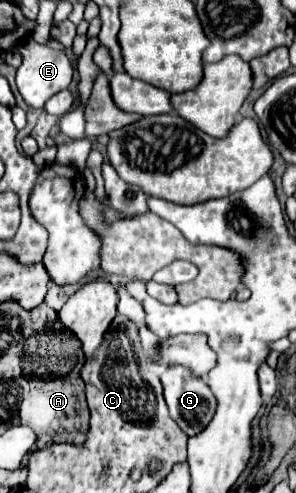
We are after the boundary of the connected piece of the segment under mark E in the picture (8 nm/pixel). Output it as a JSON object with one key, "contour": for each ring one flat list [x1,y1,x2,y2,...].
{"contour":[[25,36,25,40,17,46,17,50,23,56,23,64,17,68,17,88,29,106,43,108,47,98,51,98,53,94,57,94,69,86,71,76,73,76,71,60,67,58,65,50,39,46,31,36]]}

